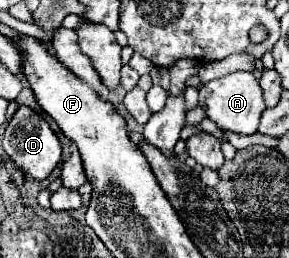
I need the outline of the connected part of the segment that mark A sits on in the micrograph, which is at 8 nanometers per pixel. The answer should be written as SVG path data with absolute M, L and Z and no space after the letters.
M232 72L216 78L200 88L200 104L206 106L206 116L214 120L220 128L238 134L254 134L260 124L260 116L266 110L262 88L252 72Z

